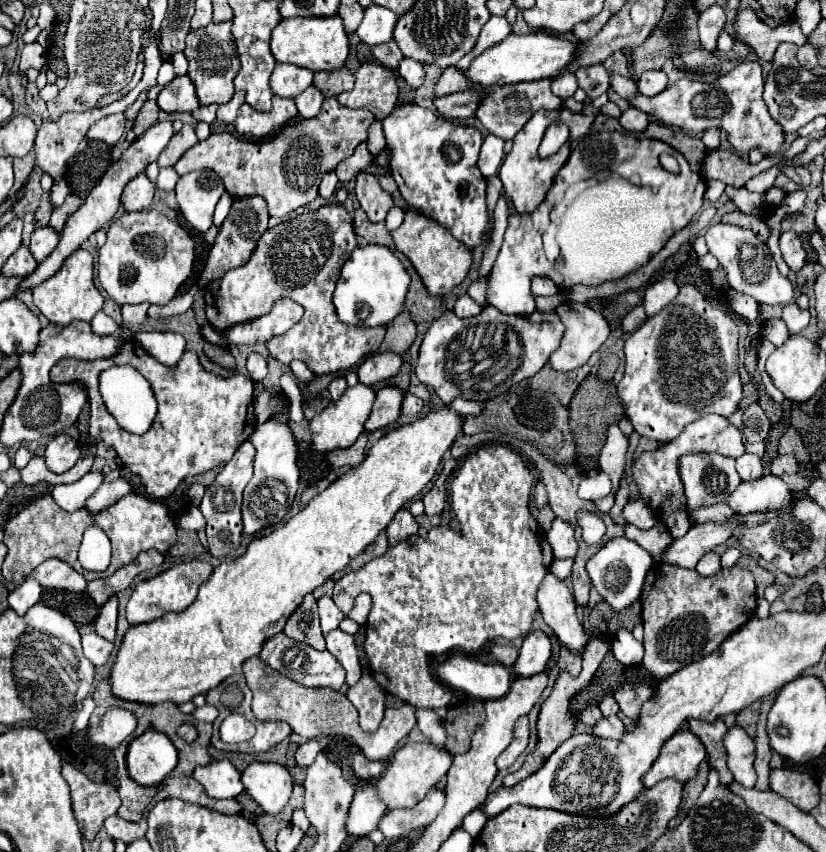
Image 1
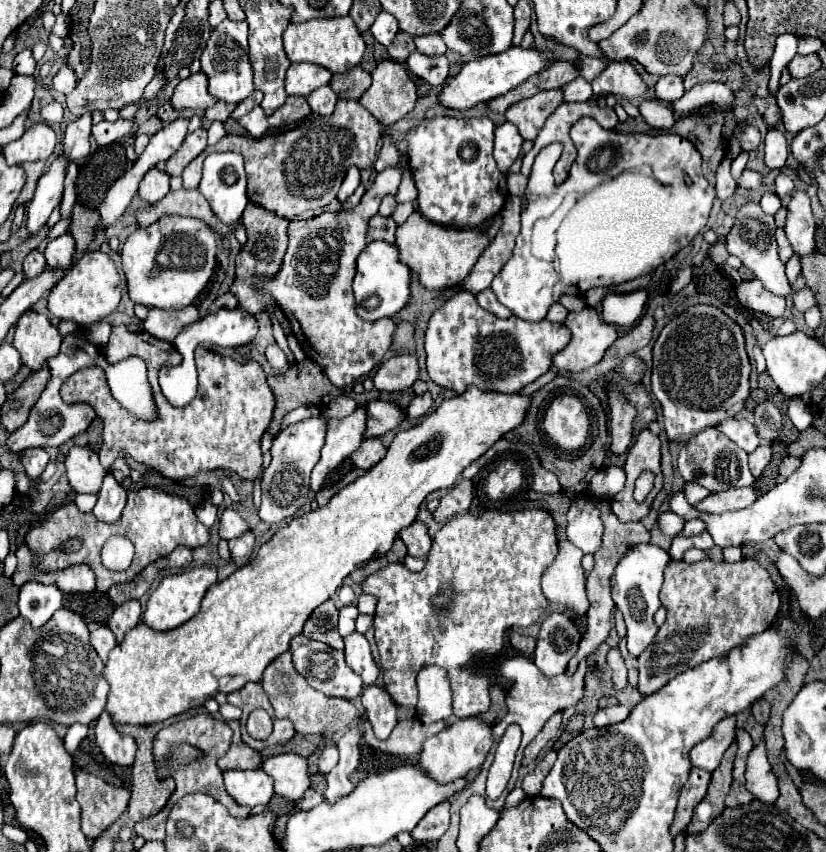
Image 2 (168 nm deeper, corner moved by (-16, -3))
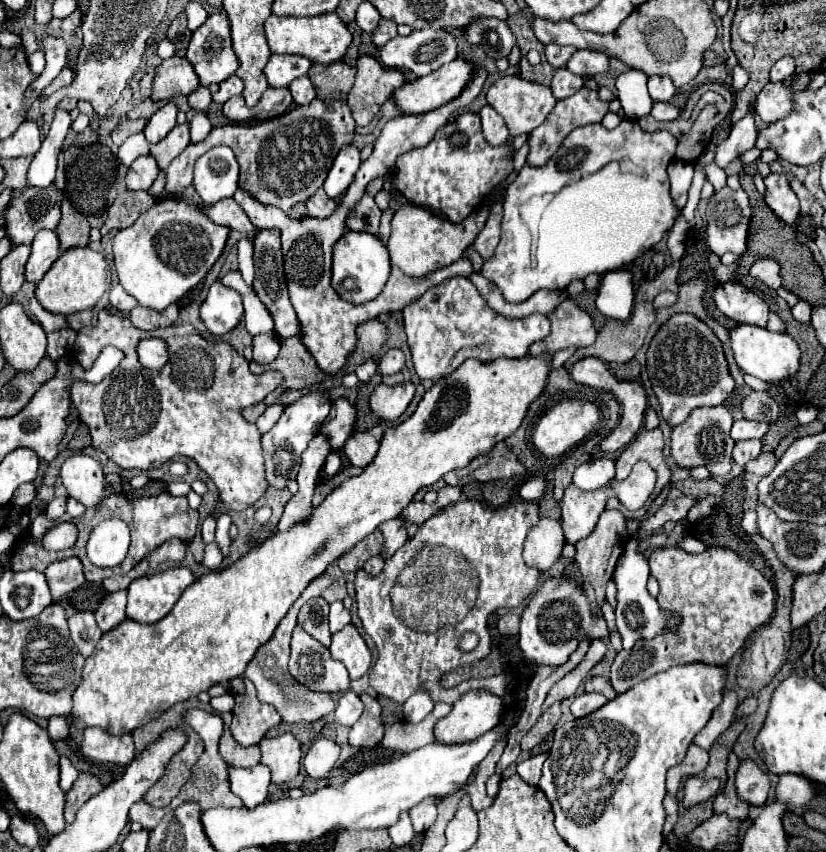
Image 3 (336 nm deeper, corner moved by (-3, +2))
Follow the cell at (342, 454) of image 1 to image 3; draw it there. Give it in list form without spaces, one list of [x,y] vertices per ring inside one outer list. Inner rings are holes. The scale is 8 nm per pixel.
[[[353,433],[349,437],[349,441],[343,447],[343,453],[347,455],[347,459],[351,461],[351,465],[355,467],[367,467],[367,463],[373,461],[375,453],[377,453],[377,439],[371,433]]]

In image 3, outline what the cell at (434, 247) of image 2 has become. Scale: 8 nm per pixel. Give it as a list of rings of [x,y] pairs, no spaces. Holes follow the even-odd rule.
[[[403,205],[395,211],[391,219],[391,237],[387,241],[387,249],[391,255],[391,263],[399,267],[409,277],[425,277],[427,273],[433,273],[441,267],[447,267],[455,263],[465,249],[475,241],[477,233],[483,229],[485,221],[489,217],[489,209],[481,207],[473,211],[461,225],[453,225],[445,221],[439,215],[433,215],[431,211],[425,211],[415,205]]]

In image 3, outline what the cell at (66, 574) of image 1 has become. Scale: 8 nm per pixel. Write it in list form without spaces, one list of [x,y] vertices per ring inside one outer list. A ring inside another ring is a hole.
[[[77,557],[59,561],[59,563],[51,563],[45,569],[45,577],[51,589],[53,599],[61,599],[63,595],[71,593],[73,589],[77,589],[79,585],[83,585],[85,577],[83,577],[83,567],[81,561]]]

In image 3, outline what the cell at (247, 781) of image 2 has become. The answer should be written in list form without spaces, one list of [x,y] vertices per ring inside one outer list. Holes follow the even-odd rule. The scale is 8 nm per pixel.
[[[255,765],[249,769],[229,767],[229,785],[231,791],[241,797],[245,807],[257,807],[267,799],[267,789],[271,783],[269,769],[265,765]]]

